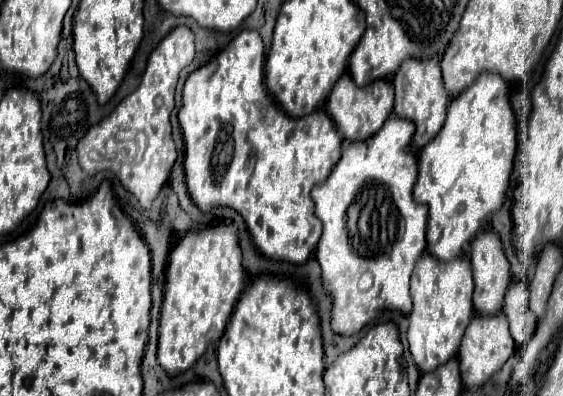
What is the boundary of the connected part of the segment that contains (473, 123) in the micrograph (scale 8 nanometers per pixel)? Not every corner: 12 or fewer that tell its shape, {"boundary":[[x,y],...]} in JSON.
{"boundary":[[483,72],[419,152],[427,252],[461,256],[503,204],[509,86]]}

